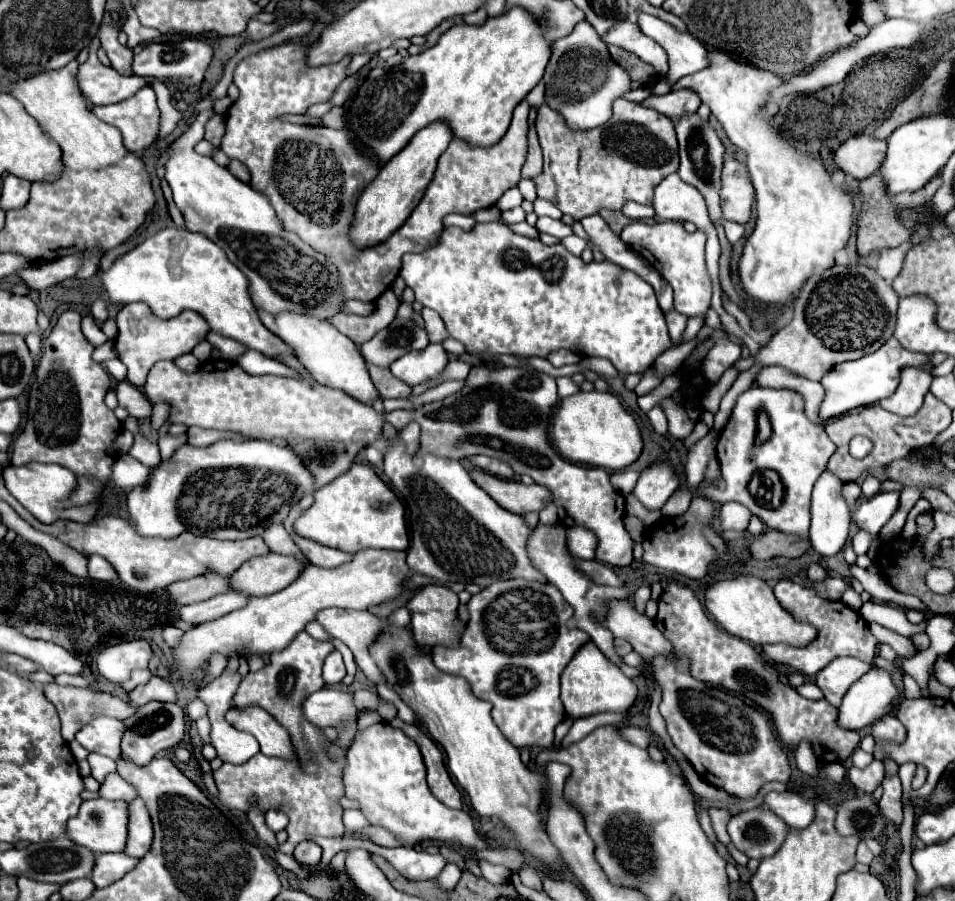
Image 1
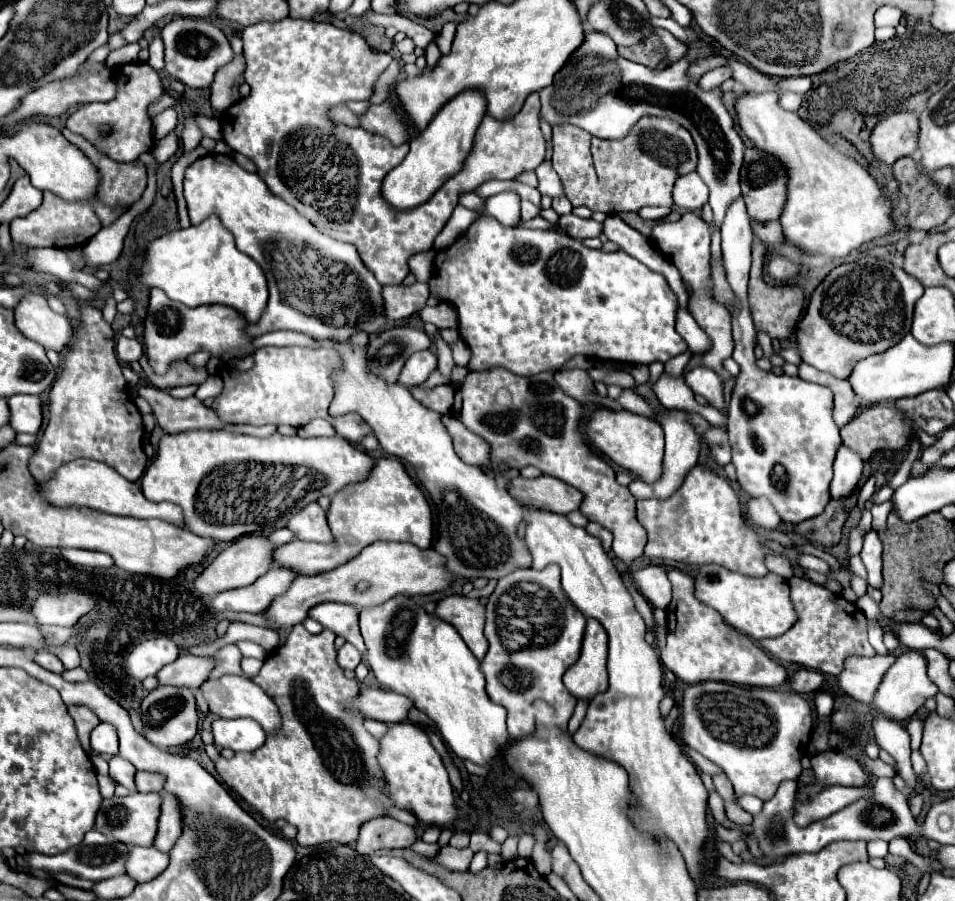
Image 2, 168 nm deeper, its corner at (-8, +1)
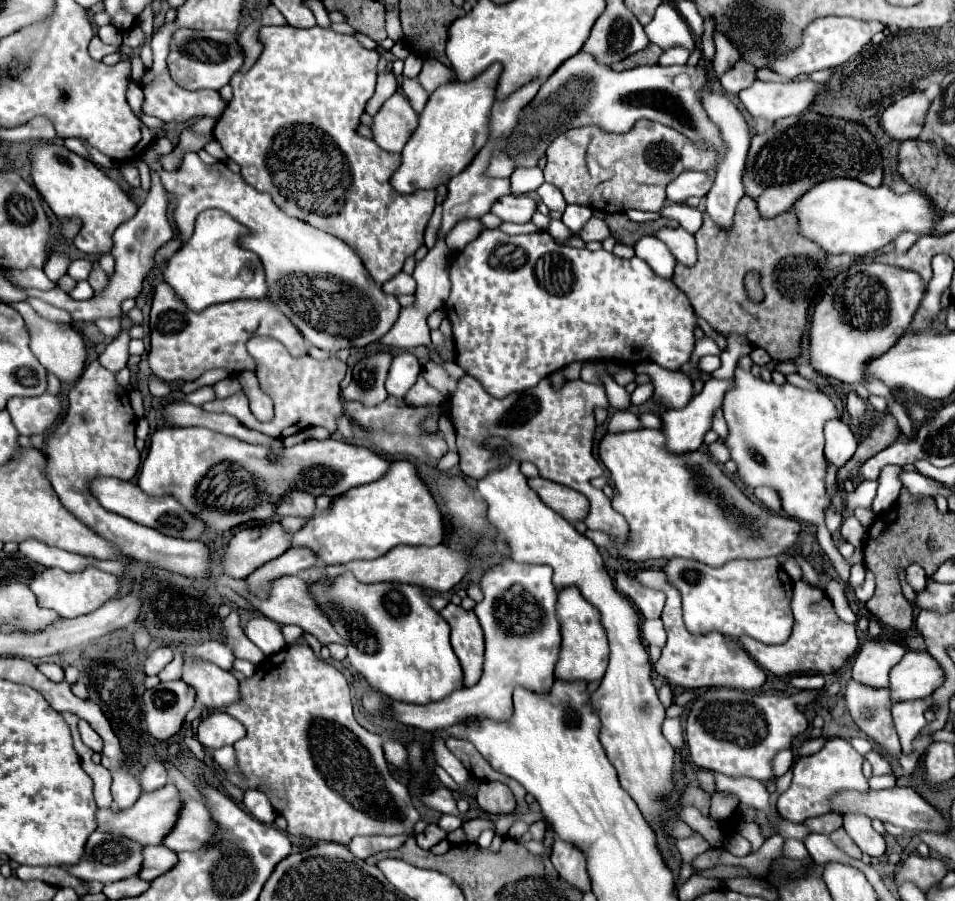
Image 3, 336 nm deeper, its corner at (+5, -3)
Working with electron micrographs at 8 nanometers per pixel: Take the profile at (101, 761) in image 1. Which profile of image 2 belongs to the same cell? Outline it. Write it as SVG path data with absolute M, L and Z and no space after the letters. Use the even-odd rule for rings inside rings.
M114 756L114 758L110 760L110 776L112 776L118 784L126 786L130 792L136 792L136 784L134 784L136 768L134 768L128 760L124 760L124 758L120 758L120 756Z

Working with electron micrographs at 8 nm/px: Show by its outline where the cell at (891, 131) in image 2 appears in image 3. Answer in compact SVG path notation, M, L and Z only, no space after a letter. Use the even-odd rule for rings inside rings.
M921 92L907 94L907 98L897 100L893 106L889 106L881 118L879 128L897 142L915 140L919 138L923 130L925 112L929 108L929 100Z

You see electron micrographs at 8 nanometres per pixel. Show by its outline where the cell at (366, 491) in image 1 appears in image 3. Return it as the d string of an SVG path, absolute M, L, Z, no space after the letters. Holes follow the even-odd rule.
M399 460L391 462L387 476L355 486L347 494L333 498L327 510L315 514L293 534L291 547L307 547L314 551L314 537L322 537L316 554L325 564L347 564L355 558L379 558L399 544L435 546L443 540L443 524L441 512L419 480L415 466L407 460Z

